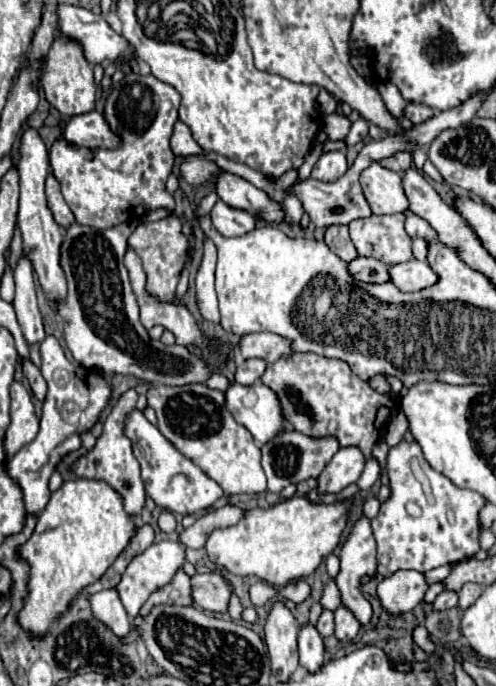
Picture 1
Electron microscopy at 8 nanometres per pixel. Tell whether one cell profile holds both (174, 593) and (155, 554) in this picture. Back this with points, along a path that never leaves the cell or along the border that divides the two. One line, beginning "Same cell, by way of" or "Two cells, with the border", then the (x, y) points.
Two cells, with the border (140, 615), (142, 607), (148, 602), (152, 593), (169, 585), (169, 582), (173, 581), (176, 573), (183, 570)

